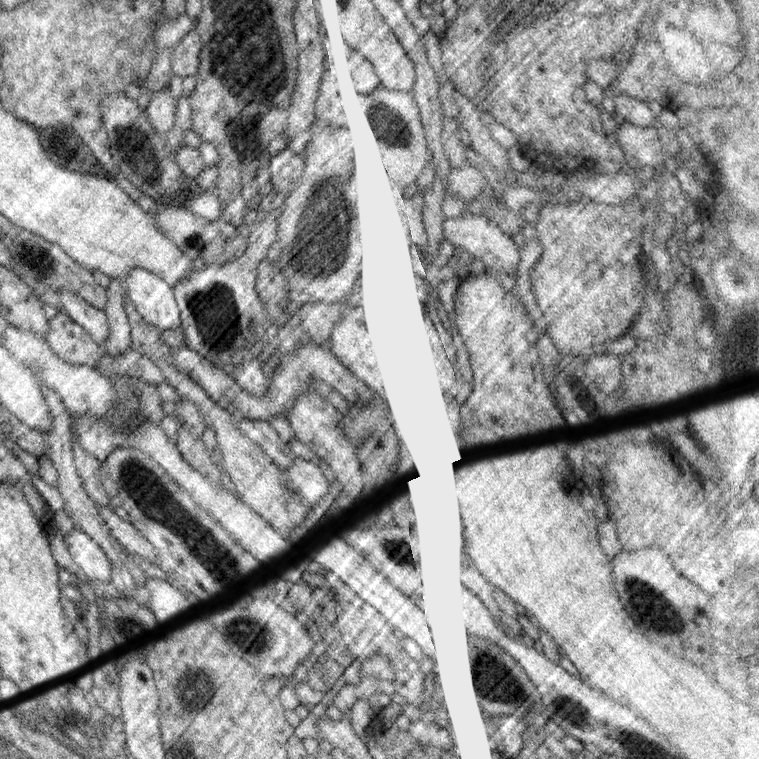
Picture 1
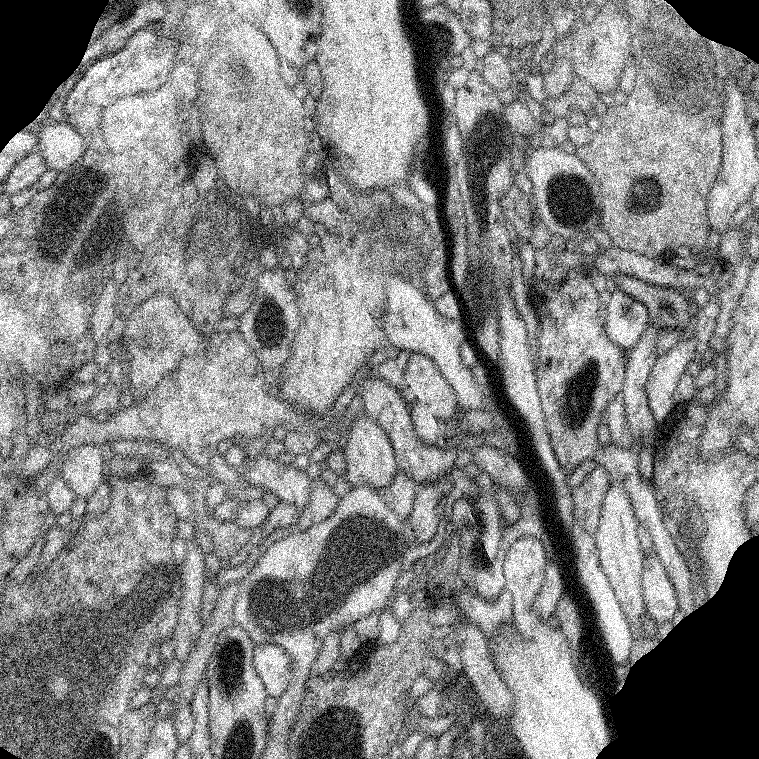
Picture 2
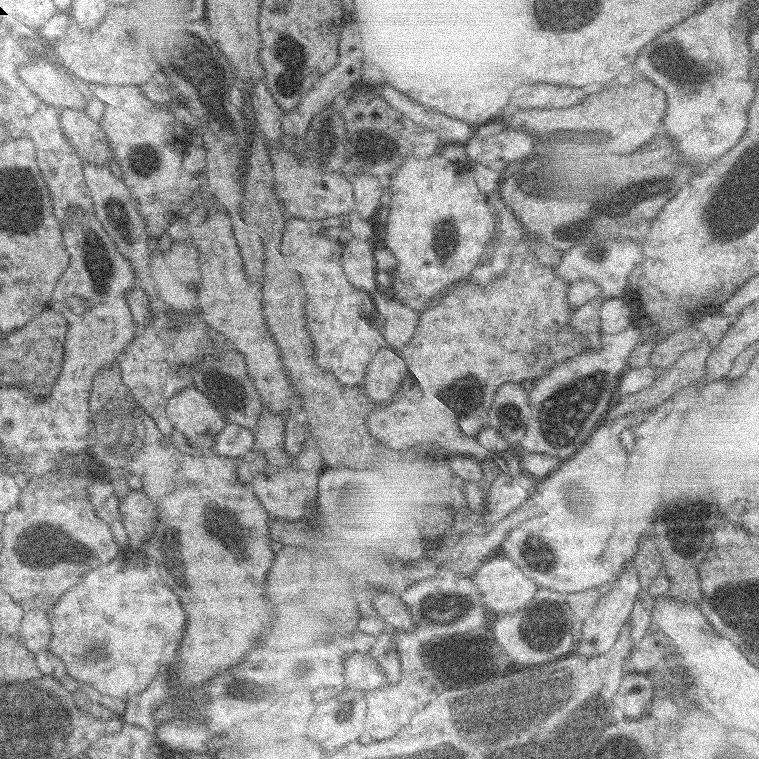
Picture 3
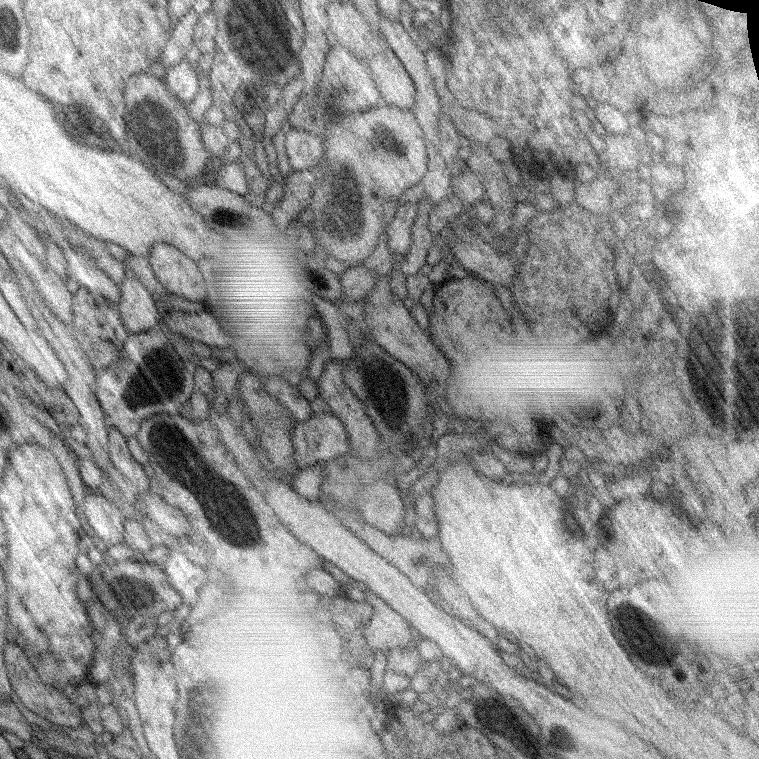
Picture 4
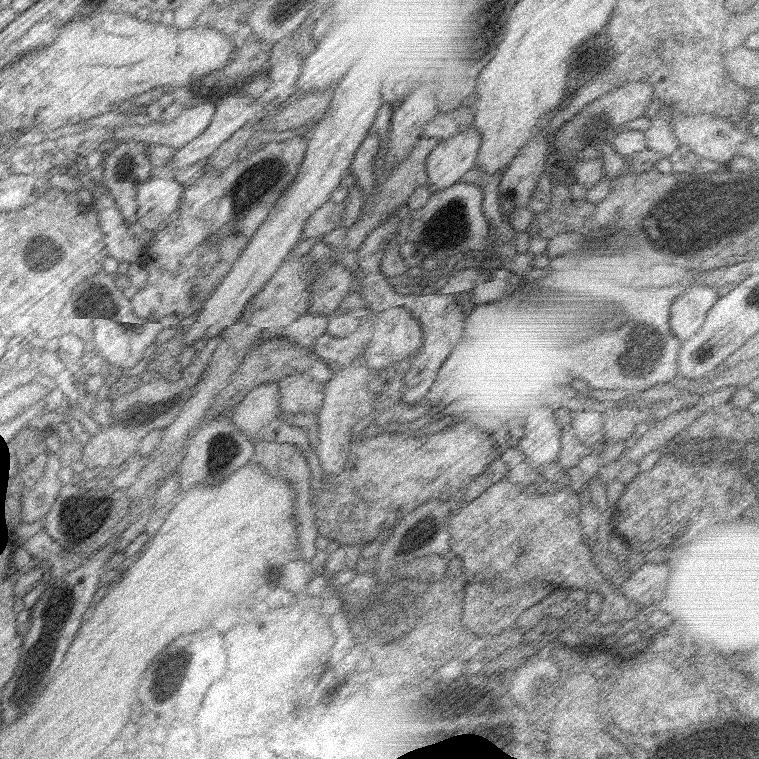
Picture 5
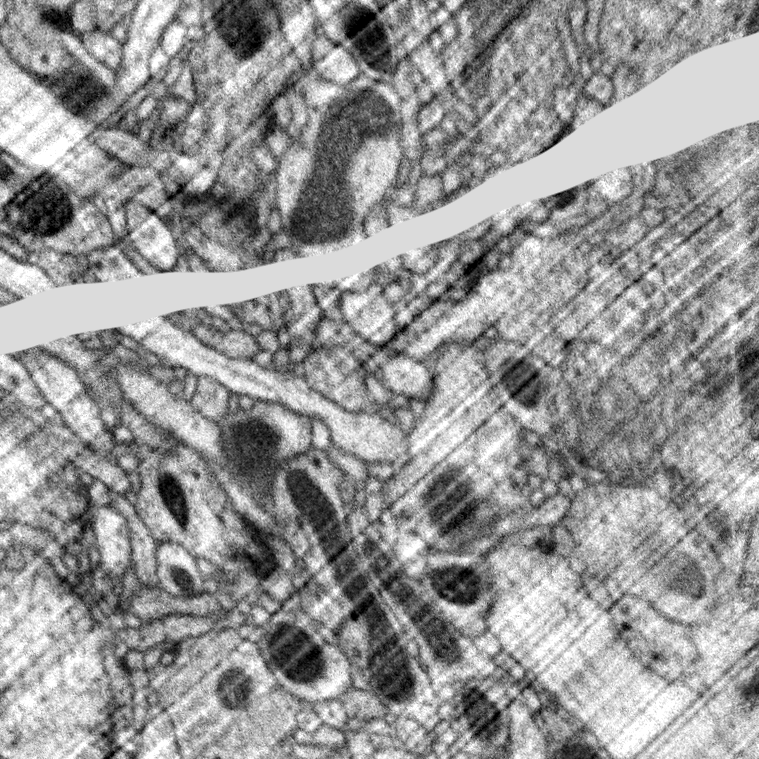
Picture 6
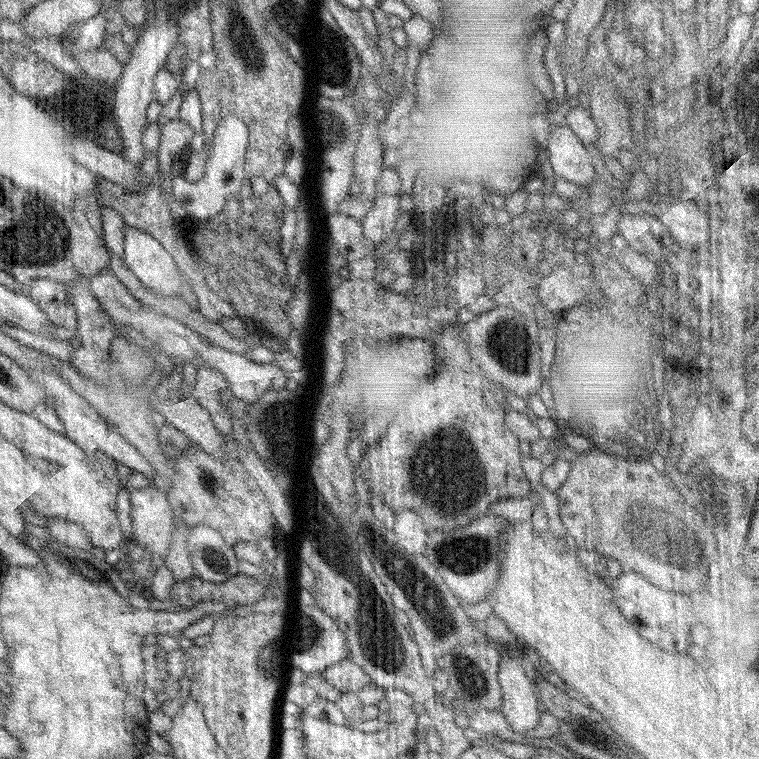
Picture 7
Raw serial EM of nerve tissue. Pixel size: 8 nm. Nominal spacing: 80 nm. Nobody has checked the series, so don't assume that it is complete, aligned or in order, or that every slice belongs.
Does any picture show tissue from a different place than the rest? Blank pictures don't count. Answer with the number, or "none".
3

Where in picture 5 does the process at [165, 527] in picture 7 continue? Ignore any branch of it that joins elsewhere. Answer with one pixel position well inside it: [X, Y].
[194, 120]

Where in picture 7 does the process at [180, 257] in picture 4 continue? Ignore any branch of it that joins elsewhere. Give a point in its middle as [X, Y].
[150, 263]

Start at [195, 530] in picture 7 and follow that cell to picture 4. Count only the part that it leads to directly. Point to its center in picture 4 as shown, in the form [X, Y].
[181, 574]

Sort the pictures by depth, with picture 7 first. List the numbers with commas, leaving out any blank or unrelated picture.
7, 6, 2, 5, 1, 4

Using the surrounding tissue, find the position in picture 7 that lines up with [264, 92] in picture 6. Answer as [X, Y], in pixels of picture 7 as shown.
[280, 120]

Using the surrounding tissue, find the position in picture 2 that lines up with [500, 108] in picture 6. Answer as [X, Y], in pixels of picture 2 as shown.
[153, 547]

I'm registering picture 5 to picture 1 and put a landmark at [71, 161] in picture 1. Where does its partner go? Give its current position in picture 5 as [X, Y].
[575, 64]

